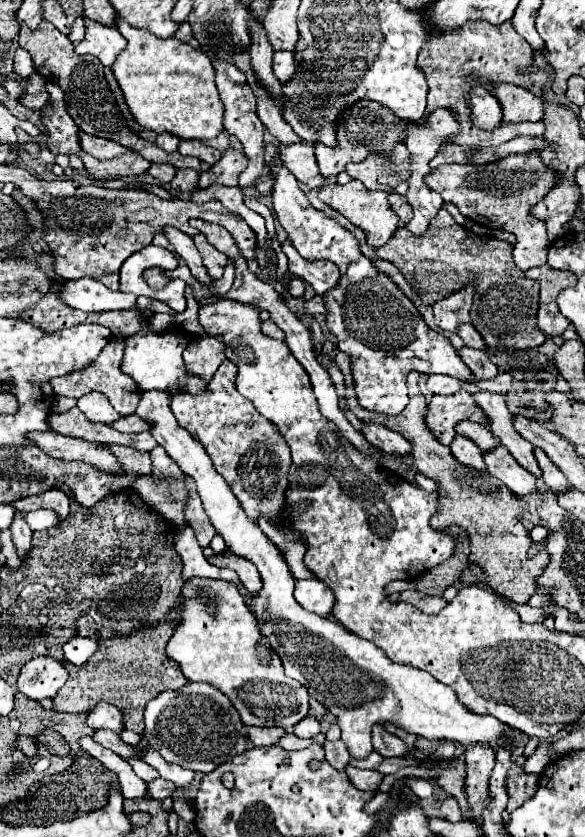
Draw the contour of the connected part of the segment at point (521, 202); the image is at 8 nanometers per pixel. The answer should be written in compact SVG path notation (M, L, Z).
M512 154L498 162L484 166L444 164L426 176L426 184L440 192L444 202L460 208L460 212L476 224L486 228L502 228L516 236L514 262L520 270L546 264L550 242L546 240L546 226L532 218L532 206L540 202L556 182L556 174L540 162L540 154Z

